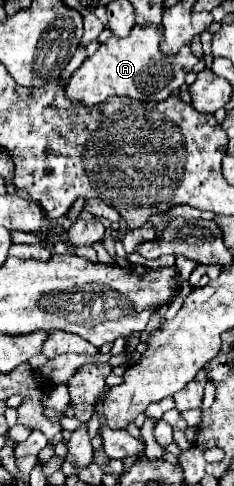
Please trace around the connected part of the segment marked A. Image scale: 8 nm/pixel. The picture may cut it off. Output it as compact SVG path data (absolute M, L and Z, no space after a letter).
M134 24L132 32L126 38L110 36L100 48L88 56L82 66L72 74L66 94L72 100L78 100L86 106L96 106L108 96L130 96L136 100L164 100L172 92L178 92L184 84L184 76L192 72L198 58L192 54L190 46L180 48L174 60L166 58L160 52L162 28L160 24Z

